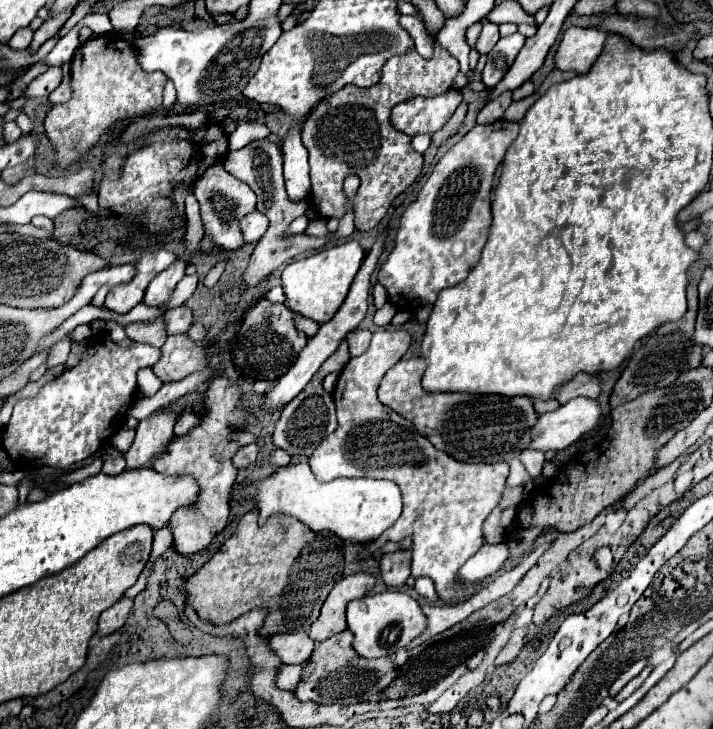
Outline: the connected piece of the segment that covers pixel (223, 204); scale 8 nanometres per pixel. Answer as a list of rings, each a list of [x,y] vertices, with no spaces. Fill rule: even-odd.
[[[222,162],[214,164],[212,168],[208,168],[204,172],[204,176],[200,176],[194,182],[194,194],[200,202],[200,216],[202,216],[202,224],[204,224],[204,234],[212,238],[212,242],[222,248],[222,250],[238,250],[244,240],[242,240],[242,232],[240,232],[240,220],[256,210],[256,194],[252,192],[252,188],[248,188],[248,184],[244,184],[242,180],[236,180],[236,176],[232,176]]]

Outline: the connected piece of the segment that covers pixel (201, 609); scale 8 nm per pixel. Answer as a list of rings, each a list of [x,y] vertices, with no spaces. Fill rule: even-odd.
[[[258,508],[246,512],[236,532],[222,544],[222,548],[206,562],[194,576],[186,580],[186,594],[192,608],[198,612],[202,620],[214,624],[226,624],[240,614],[256,608],[268,606],[270,614],[260,628],[262,636],[272,636],[280,632],[308,632],[312,622],[318,618],[318,612],[334,588],[334,584],[342,578],[344,570],[344,554],[342,540],[332,532],[312,532],[308,526],[294,518],[268,518],[264,526],[258,526]]]

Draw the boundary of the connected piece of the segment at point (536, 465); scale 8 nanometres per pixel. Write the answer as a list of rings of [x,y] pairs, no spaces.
[[[533,449],[523,450],[520,454],[520,460],[522,460],[522,464],[526,466],[526,470],[530,472],[530,476],[532,476],[532,478],[540,476],[542,466],[544,466],[546,461],[542,451]]]

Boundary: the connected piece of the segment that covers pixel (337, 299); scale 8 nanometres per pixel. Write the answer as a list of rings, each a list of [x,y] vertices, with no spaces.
[[[350,240],[346,244],[332,246],[312,256],[294,260],[282,272],[282,286],[288,298],[288,308],[292,308],[292,312],[300,316],[316,320],[318,324],[328,322],[336,314],[340,304],[344,302],[354,282],[354,276],[360,270],[362,260],[364,260],[364,250],[356,240]]]

